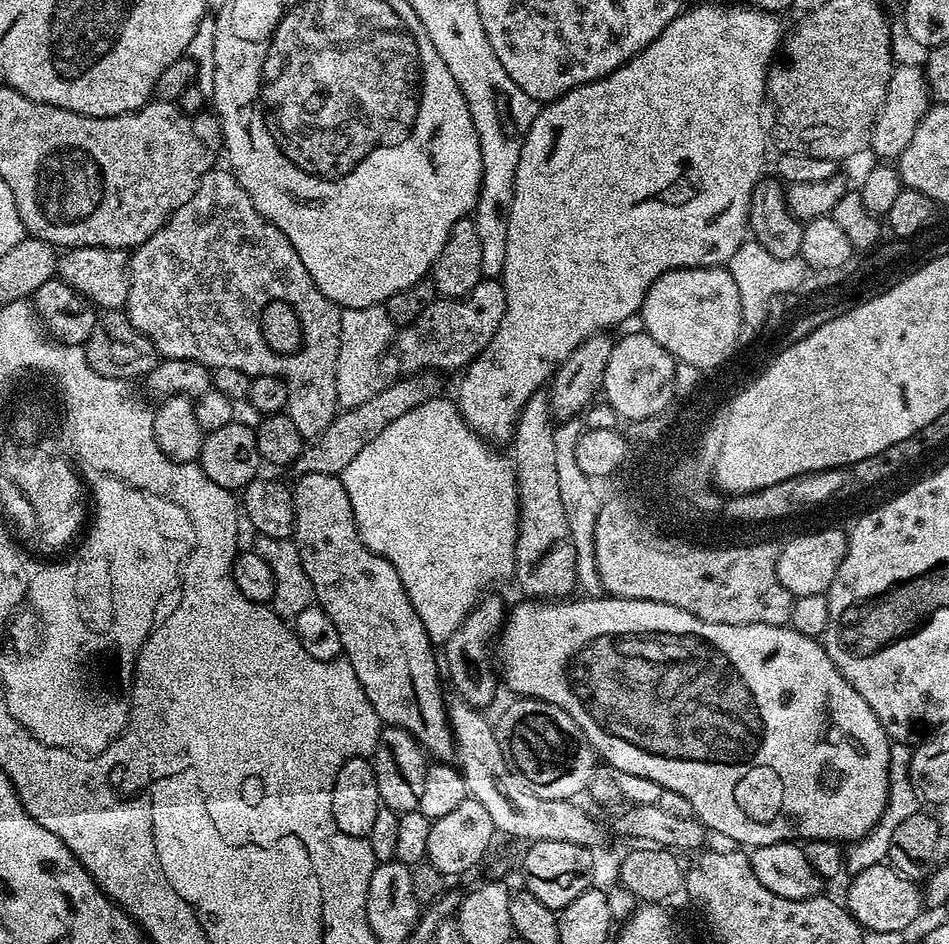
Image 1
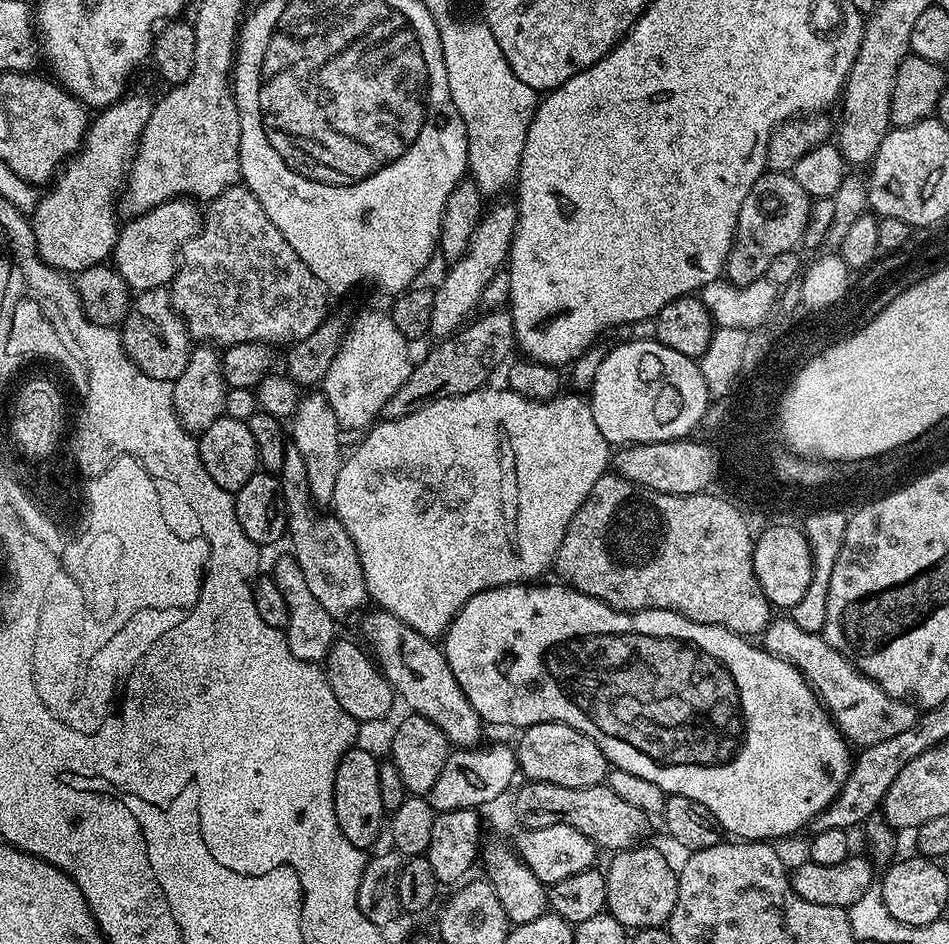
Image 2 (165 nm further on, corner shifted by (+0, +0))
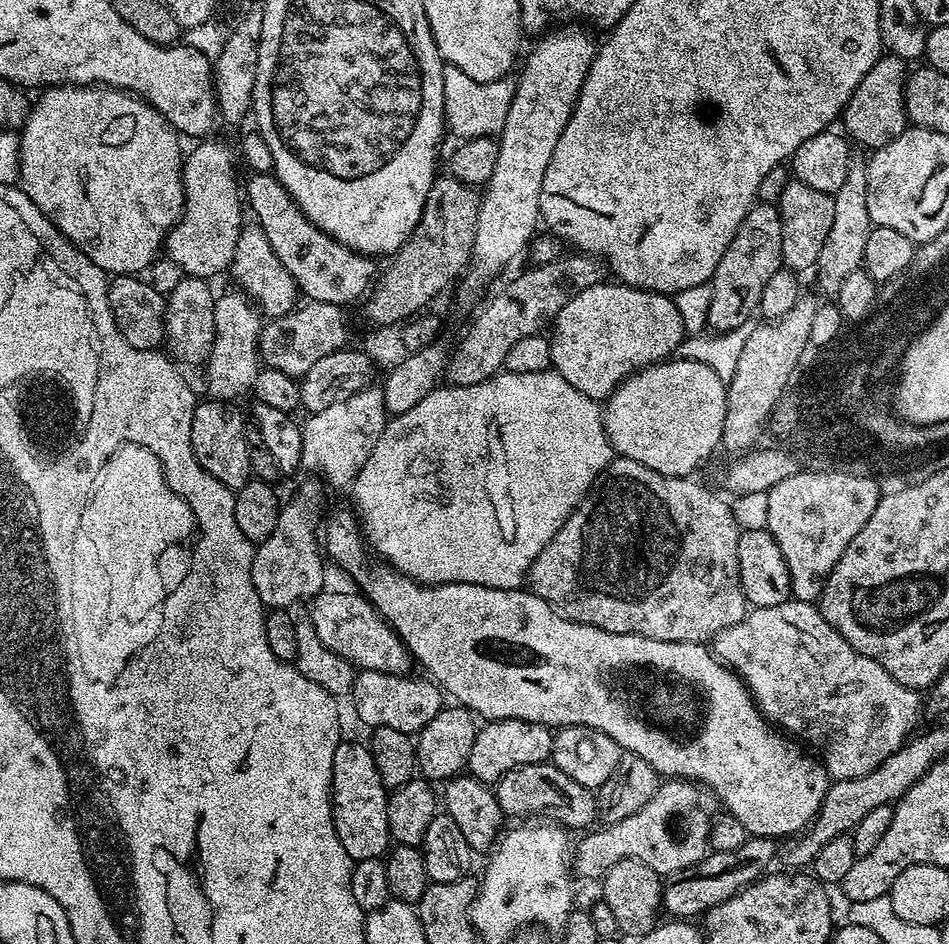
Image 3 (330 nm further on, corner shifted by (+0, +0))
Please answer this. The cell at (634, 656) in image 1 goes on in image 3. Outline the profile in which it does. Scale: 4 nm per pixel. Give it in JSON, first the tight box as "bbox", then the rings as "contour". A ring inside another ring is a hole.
{"bbox":[322,511,830,838],"contour":[[[351,511],[336,512],[332,517],[329,515],[326,520],[326,527],[322,532],[322,540],[326,545],[326,556],[329,561],[341,564],[354,579],[357,580],[359,591],[374,605],[378,614],[391,628],[396,631],[398,638],[408,647],[408,653],[412,655],[413,661],[425,668],[427,675],[449,697],[452,696],[457,705],[468,709],[477,717],[484,716],[485,721],[490,720],[524,720],[528,724],[544,724],[553,730],[562,728],[593,728],[602,734],[610,734],[614,742],[624,752],[638,754],[638,758],[646,758],[650,766],[660,773],[664,778],[679,778],[691,780],[697,784],[704,785],[715,794],[717,801],[726,807],[727,815],[738,818],[742,826],[752,836],[766,836],[769,838],[781,838],[780,836],[791,837],[793,834],[800,834],[811,825],[816,811],[820,808],[821,802],[830,783],[828,771],[824,769],[823,763],[815,755],[804,756],[805,749],[795,739],[789,738],[783,731],[777,730],[765,720],[762,713],[756,709],[756,702],[748,692],[743,680],[720,662],[716,653],[712,651],[707,643],[695,644],[694,642],[658,642],[658,638],[642,638],[638,634],[610,634],[610,630],[598,630],[598,626],[586,626],[574,622],[570,618],[562,618],[562,614],[555,612],[551,606],[542,598],[538,598],[530,590],[523,587],[518,588],[491,588],[490,586],[478,586],[477,584],[433,584],[421,586],[409,576],[404,576],[395,568],[383,563],[368,561],[370,557],[366,541],[358,527],[358,520]]]}

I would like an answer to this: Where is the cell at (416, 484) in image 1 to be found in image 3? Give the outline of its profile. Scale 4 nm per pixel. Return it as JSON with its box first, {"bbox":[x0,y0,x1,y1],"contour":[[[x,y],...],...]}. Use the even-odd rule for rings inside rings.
{"bbox":[350,370,613,588],"contour":[[[501,370],[489,380],[483,380],[474,386],[437,386],[407,412],[393,415],[382,430],[382,438],[378,438],[378,446],[370,450],[366,466],[362,466],[358,478],[352,481],[350,493],[352,492],[352,500],[356,503],[355,511],[358,513],[367,547],[375,555],[377,552],[380,555],[377,557],[383,563],[404,576],[409,576],[417,584],[477,584],[491,588],[518,588],[525,583],[538,554],[546,550],[554,534],[558,534],[573,510],[592,491],[593,484],[600,479],[601,472],[613,459],[612,443],[608,441],[602,408],[597,401],[582,394],[582,390],[574,390],[574,386],[570,386],[570,382],[566,382],[566,378],[562,378],[562,374],[555,370],[538,374],[514,374]]]}

